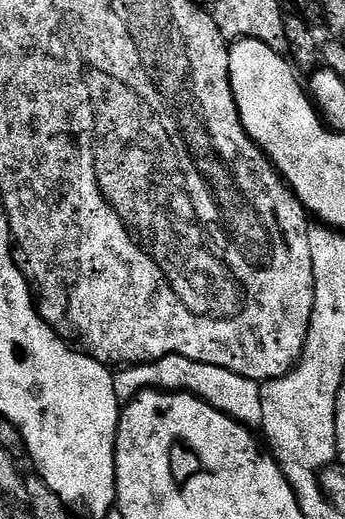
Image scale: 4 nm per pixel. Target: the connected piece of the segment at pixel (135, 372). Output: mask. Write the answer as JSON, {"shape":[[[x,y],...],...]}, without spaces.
{"shape":[[[170,354],[156,362],[142,362],[136,366],[122,367],[114,375],[117,400],[121,404],[131,402],[143,390],[165,390],[182,392],[208,402],[222,414],[228,414],[233,420],[248,428],[262,427],[261,420],[261,385],[245,376],[237,376],[237,372],[229,372],[229,368],[217,368],[213,364],[205,364],[197,360],[189,360],[185,356]]]}

